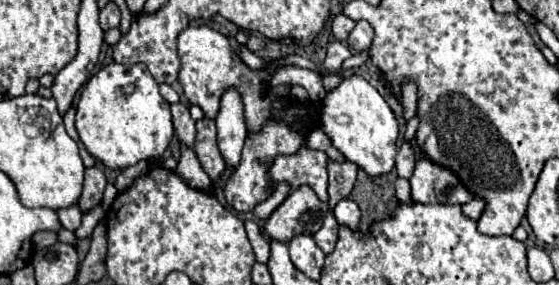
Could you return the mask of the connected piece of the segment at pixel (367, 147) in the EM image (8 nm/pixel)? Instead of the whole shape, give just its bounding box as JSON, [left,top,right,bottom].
[322,76,398,176]

